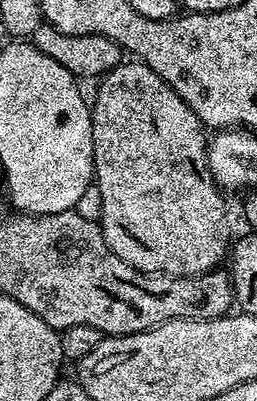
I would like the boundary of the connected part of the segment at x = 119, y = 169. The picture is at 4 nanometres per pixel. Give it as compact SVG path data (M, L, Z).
M118 62L110 72L100 77L97 93L91 96L91 138L93 139L93 178L95 187L98 190L98 198L101 203L101 214L99 223L101 233L105 236L105 244L127 266L131 266L140 272L158 272L168 276L202 276L205 272L212 272L218 267L217 264L226 259L227 253L231 248L231 239L229 240L229 220L225 217L225 200L222 189L217 187L213 181L213 176L209 172L209 158L207 155L207 129L201 123L201 119L145 64L140 62L129 62L125 64Z

